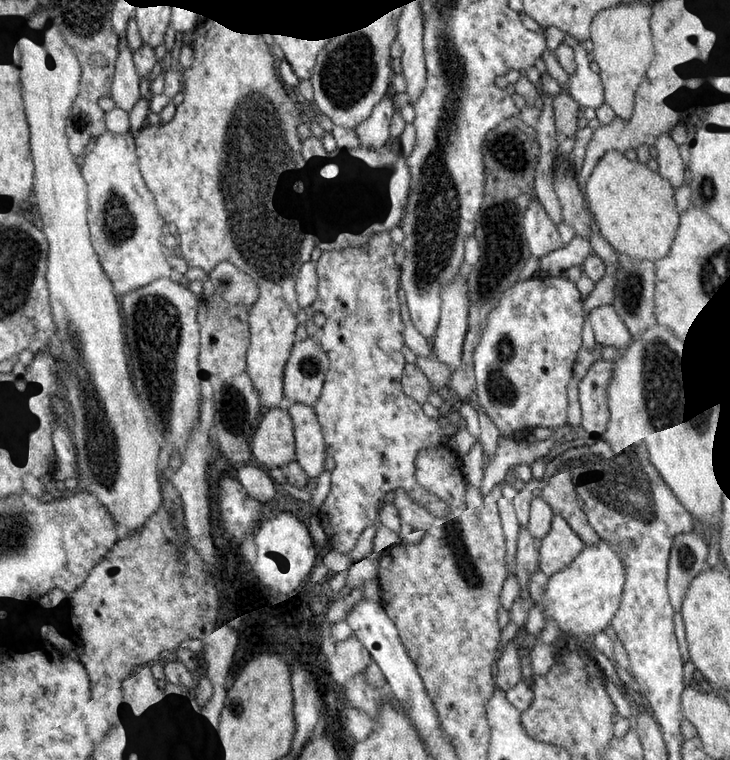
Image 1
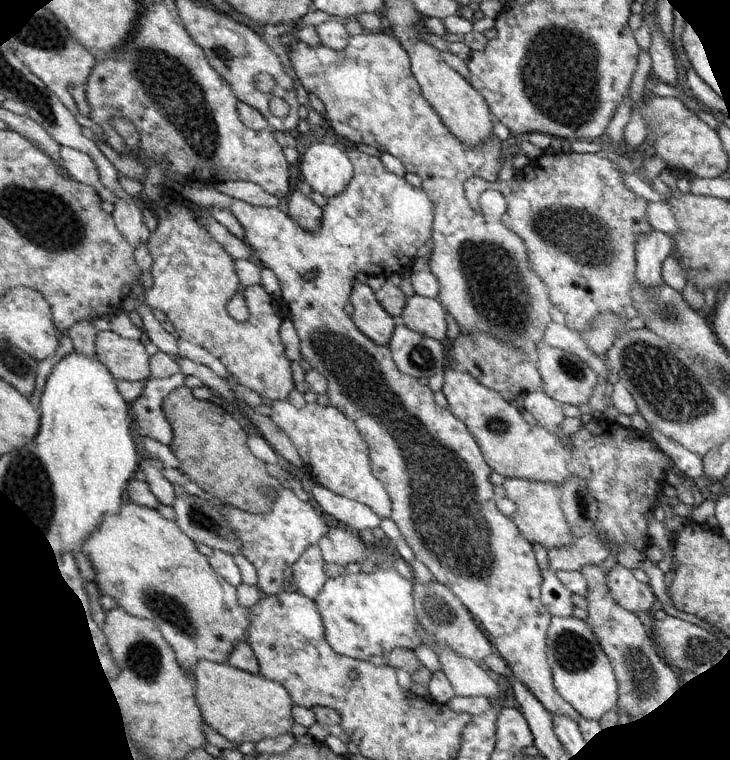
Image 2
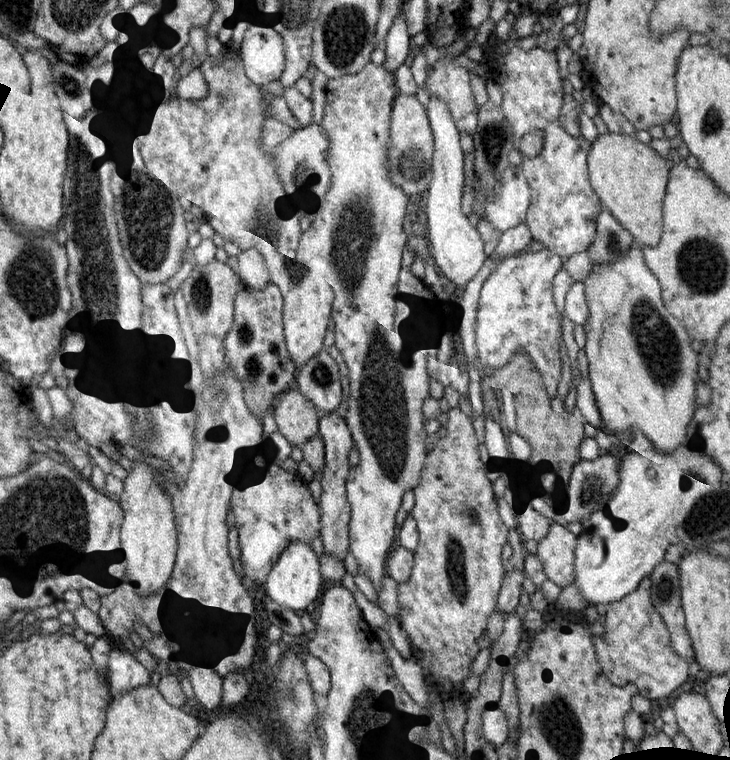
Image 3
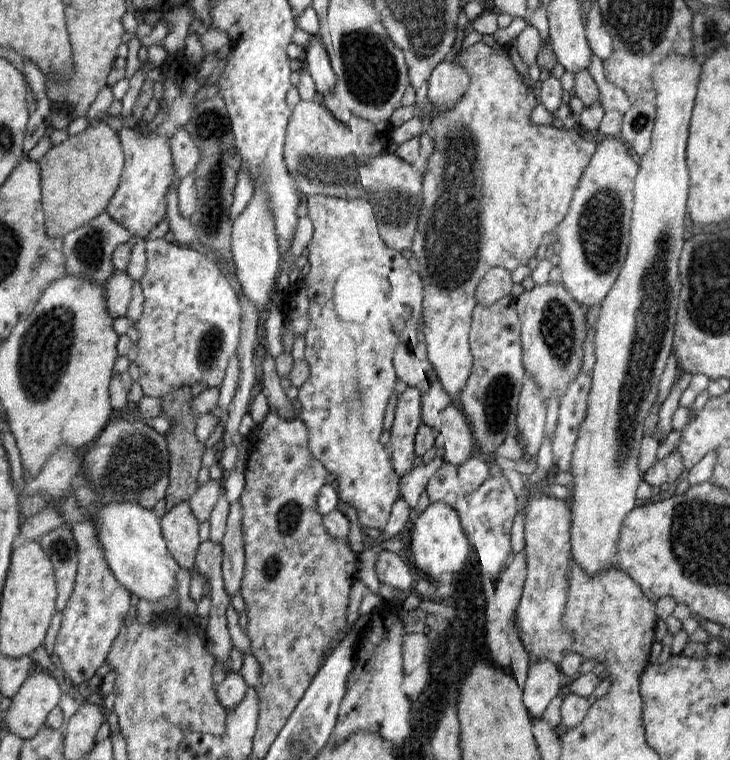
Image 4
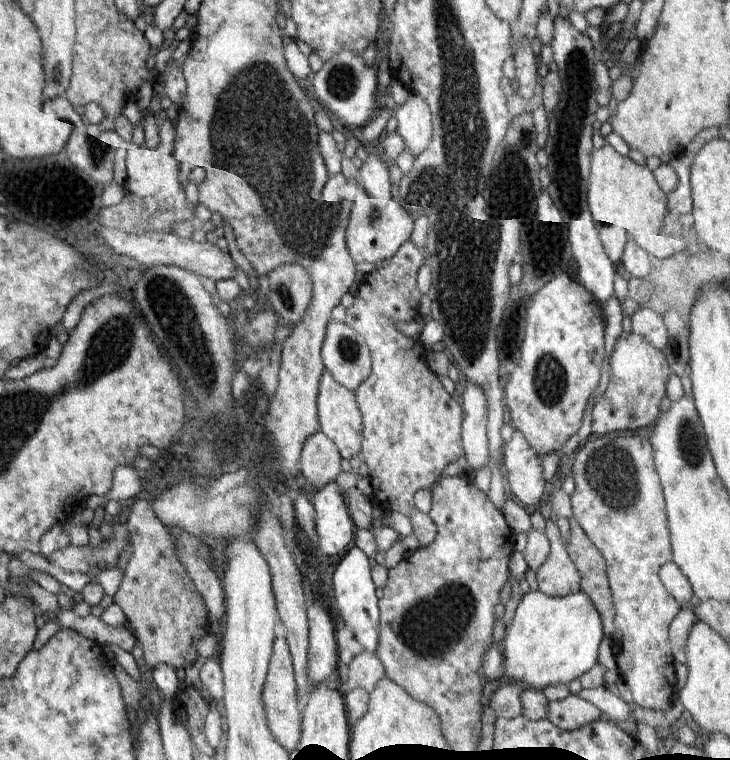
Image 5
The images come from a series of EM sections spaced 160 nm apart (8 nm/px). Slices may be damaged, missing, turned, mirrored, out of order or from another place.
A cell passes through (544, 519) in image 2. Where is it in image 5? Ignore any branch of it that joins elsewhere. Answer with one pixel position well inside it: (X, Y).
(378, 227)

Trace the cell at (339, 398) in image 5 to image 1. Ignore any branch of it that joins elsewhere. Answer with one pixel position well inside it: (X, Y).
(311, 448)

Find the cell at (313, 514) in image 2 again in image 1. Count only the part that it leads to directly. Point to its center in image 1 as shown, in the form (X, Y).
(523, 367)

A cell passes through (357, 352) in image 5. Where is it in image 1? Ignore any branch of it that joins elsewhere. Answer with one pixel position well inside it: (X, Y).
(308, 367)

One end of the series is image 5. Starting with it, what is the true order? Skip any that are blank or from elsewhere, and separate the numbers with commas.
5, 1, 4, 3, 2

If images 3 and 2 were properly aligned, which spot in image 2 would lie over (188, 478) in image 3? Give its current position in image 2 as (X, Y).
(470, 195)

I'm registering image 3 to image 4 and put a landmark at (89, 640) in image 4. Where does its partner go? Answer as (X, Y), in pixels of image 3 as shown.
(651, 666)

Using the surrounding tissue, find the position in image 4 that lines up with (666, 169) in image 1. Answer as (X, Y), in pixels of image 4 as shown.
(44, 144)

